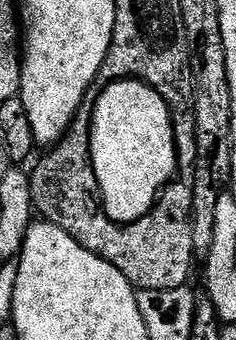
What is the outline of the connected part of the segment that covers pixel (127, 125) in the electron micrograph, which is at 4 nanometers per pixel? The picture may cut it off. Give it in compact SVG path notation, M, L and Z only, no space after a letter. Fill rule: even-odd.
M118 79L99 93L91 112L90 158L100 186L105 215L115 223L129 225L154 209L161 191L176 175L177 145L174 142L172 114L157 90L137 79Z

